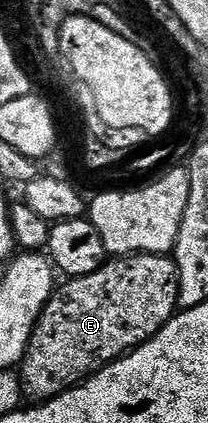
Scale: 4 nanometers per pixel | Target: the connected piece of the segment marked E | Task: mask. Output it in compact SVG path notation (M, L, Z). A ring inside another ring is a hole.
M134 253L128 257L106 260L104 265L86 277L75 277L54 292L45 304L41 318L29 340L29 347L19 362L21 391L30 402L44 403L55 399L89 380L94 373L112 365L119 357L144 345L178 312L179 275L172 256L164 253Z

